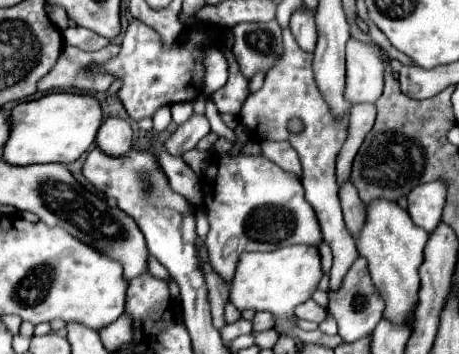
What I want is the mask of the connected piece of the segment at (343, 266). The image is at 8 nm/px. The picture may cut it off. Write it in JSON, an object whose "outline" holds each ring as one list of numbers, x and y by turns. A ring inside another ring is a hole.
{"outline":[[289,29,283,31,283,55,275,63,275,67,269,69,265,75,265,83,259,91,251,93,239,113,241,123,249,127,249,133,257,141,273,139,273,141,289,141,293,149,299,155,303,173,301,173,301,183,305,187,305,199,311,203,319,225,323,233,323,241,331,247,333,251,333,269,331,269,331,289,339,291,343,287,343,277,359,257,355,239,347,231,341,215,341,205,339,205,339,185,335,179,335,159,339,149,343,147,349,131,349,115,343,115,343,119,331,115,331,109,327,101,323,99,323,93,319,91,311,67,313,55,305,53,299,49,295,43,293,35],[291,119,301,119,303,131,301,133,291,133,287,129,287,123]]}

